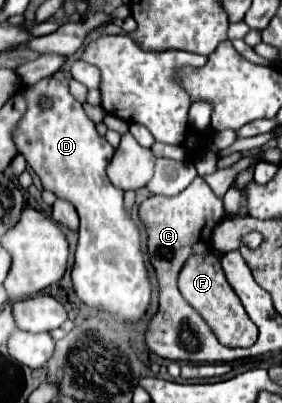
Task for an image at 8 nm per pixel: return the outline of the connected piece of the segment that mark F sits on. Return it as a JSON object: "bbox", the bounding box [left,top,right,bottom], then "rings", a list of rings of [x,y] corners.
{"bbox":[178,252,258,348],"rings":[[[212,252],[208,256],[192,256],[186,266],[180,272],[180,280],[178,280],[178,288],[182,292],[182,296],[200,312],[200,316],[210,324],[210,328],[214,330],[216,338],[220,344],[224,346],[232,346],[232,348],[248,348],[256,342],[258,338],[258,328],[256,324],[252,324],[252,320],[248,318],[244,306],[240,304],[238,296],[234,294],[234,290],[230,288],[230,284],[224,278],[224,272],[218,264],[220,254]]]}

